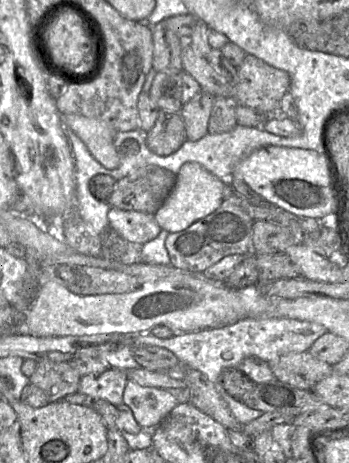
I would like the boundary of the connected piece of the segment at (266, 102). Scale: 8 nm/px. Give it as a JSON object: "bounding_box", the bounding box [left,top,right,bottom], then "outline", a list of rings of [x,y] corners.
{"bounding_box":[234,54,290,111],"outline":[[[246,54],[238,68],[238,79],[234,86],[234,97],[238,104],[262,111],[280,107],[285,93],[289,92],[290,75],[273,67],[256,56]]]}

